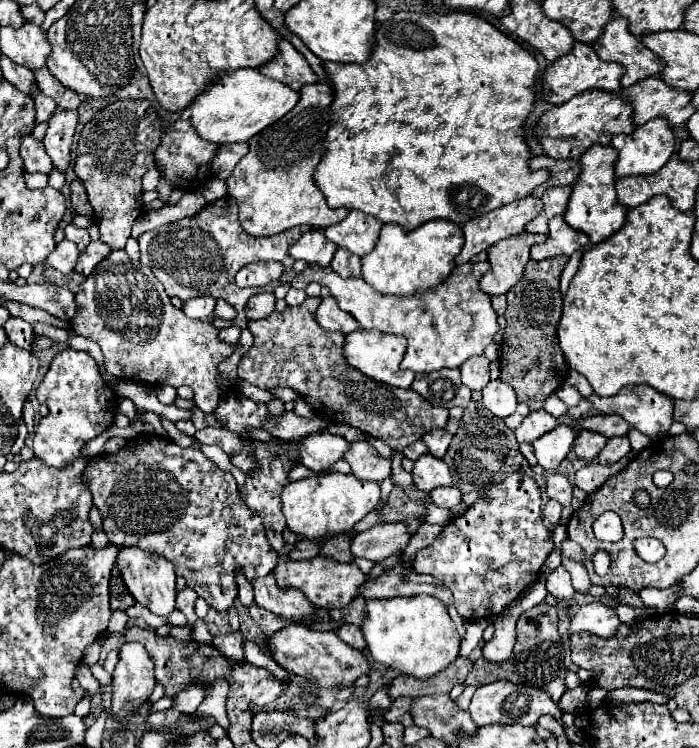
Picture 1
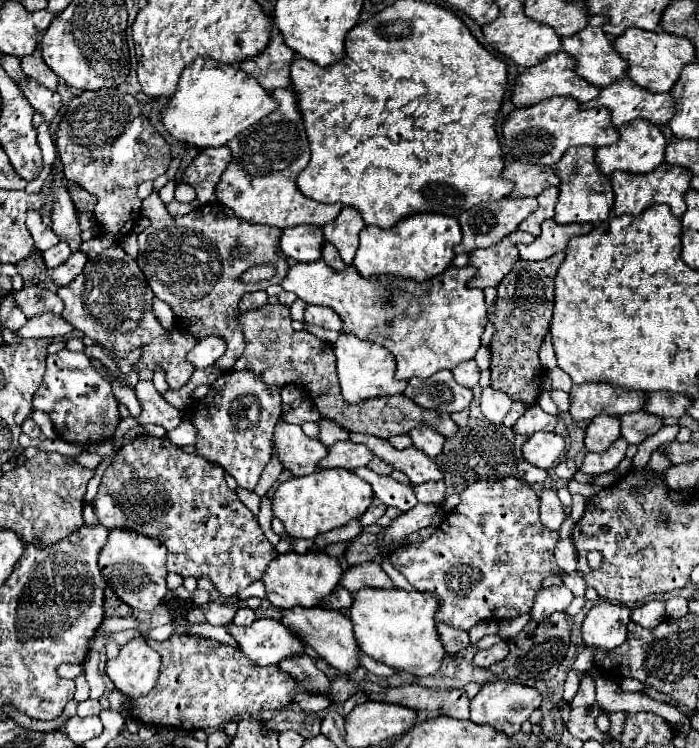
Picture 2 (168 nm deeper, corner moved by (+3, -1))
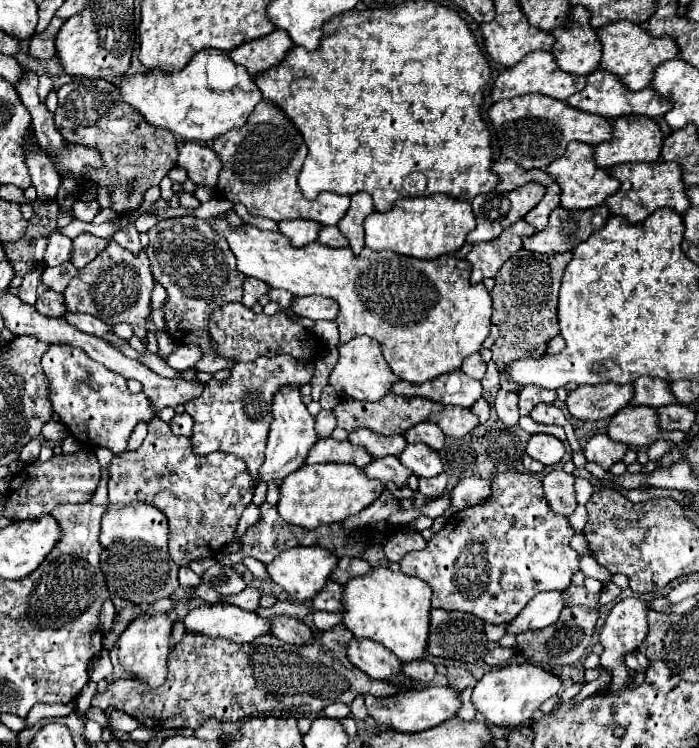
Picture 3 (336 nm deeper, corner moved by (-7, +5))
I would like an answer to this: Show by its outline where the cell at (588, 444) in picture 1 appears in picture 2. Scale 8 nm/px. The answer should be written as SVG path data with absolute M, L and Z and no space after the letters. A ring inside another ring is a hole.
M599 415L595 417L585 433L585 445L587 451L607 451L613 441L621 437L621 423L619 417L613 415Z

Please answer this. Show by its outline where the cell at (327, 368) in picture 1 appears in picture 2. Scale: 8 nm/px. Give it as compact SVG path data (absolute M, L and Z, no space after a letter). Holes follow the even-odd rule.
M263 305L257 311L239 313L237 317L241 321L241 331L245 333L245 353L241 359L237 359L235 367L237 371L249 369L253 371L263 383L267 385L301 385L309 391L309 399L321 413L321 419L333 421L341 425L343 429L351 433L367 433L381 439L387 439L391 435L403 435L419 425L433 427L443 437L453 437L457 433L457 425L451 419L449 413L437 413L431 409L423 409L405 395L393 395L393 397L377 397L371 401L363 401L359 405L349 405L337 385L337 371L335 371L335 355L329 343L317 339L309 331L293 331L289 307L285 305Z

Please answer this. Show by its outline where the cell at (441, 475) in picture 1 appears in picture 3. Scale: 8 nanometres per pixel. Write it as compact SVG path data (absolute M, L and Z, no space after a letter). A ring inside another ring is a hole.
M423 443L407 445L401 451L399 461L403 467L411 469L415 477L435 477L443 471L443 461L441 461L439 453Z

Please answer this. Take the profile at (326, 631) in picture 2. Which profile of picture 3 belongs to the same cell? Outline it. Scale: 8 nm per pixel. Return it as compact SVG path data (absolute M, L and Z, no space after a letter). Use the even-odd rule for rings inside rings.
M351 639L347 645L347 657L349 661L375 679L387 679L393 681L395 675L401 673L401 661L395 659L383 645L371 641L371 639Z

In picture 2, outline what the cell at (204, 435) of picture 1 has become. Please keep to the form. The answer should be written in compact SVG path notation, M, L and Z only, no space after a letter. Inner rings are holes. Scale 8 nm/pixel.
M181 421L181 425L177 425L177 429L167 431L167 439L171 443L175 443L177 447L185 447L185 445L193 445L197 437L197 431L193 429L193 425L189 421Z

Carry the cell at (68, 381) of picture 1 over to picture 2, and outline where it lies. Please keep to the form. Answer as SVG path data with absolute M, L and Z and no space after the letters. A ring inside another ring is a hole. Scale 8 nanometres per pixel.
M61 349L53 355L47 355L45 365L47 371L39 391L33 397L33 407L45 411L55 429L63 433L69 443L89 445L113 439L121 421L117 399L113 395L111 383L97 373L97 369L91 365L91 359L85 353Z

